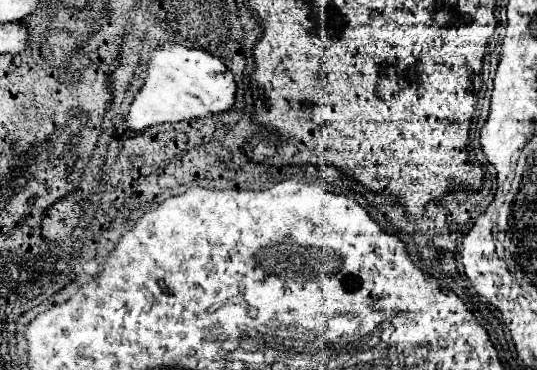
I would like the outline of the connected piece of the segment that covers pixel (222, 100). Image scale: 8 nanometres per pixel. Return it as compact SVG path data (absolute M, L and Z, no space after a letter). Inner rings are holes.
M166 43L152 51L148 59L146 83L136 93L126 123L132 131L142 131L146 127L160 123L190 121L216 113L226 113L234 105L234 95L236 95L234 77L218 57L206 51Z

